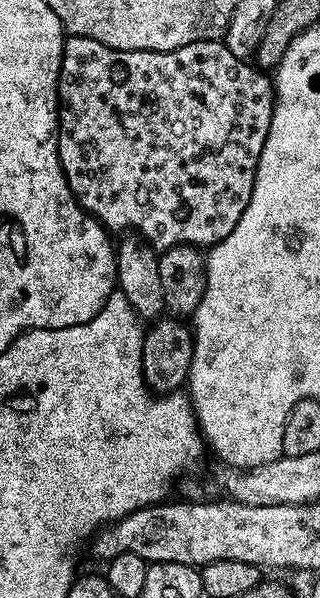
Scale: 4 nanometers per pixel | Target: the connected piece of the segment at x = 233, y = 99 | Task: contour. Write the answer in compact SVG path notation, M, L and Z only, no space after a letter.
M67 36L62 42L62 69L58 72L58 154L68 187L78 204L111 234L122 235L127 230L133 231L159 251L170 249L173 245L213 247L232 235L232 227L240 223L240 215L244 215L244 207L248 207L248 199L252 199L256 167L264 139L268 137L273 110L273 80L249 60L232 55L221 40L188 43L163 53L139 49L120 51L87 37Z

